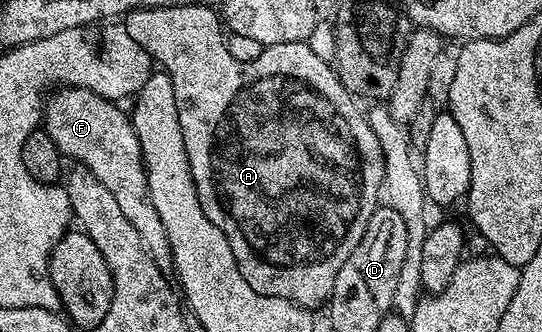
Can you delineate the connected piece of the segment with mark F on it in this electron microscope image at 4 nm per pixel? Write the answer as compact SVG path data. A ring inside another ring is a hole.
M60 87L47 98L42 110L42 129L48 133L57 151L65 158L73 157L76 163L91 171L114 195L122 215L130 219L134 231L142 238L142 247L150 259L166 275L173 272L170 239L166 239L166 227L158 219L154 203L148 192L147 171L143 151L132 118L114 101L107 101L91 87Z

